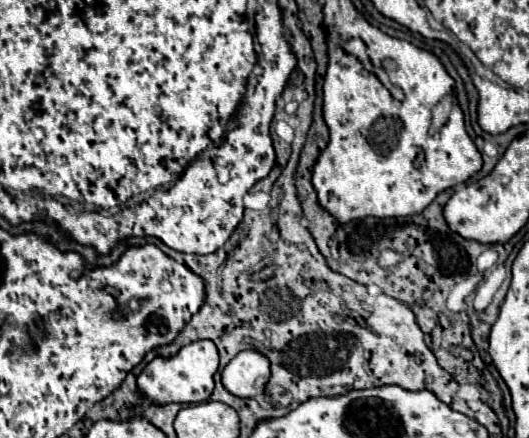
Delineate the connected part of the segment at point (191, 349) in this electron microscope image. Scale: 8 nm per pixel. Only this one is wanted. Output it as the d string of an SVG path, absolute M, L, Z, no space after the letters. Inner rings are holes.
M195 341L183 347L175 357L155 357L137 377L139 389L153 403L201 403L213 393L213 373L219 367L219 353L213 341Z

